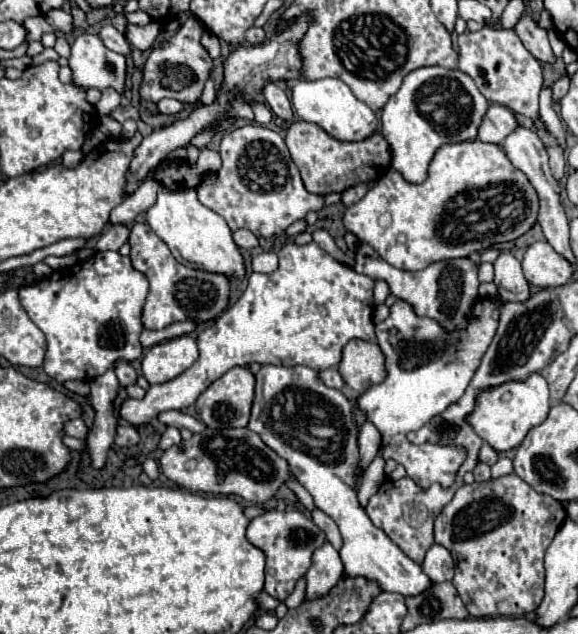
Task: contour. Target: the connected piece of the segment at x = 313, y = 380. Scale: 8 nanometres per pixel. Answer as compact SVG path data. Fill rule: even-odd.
M263 365L255 375L255 395L252 403L252 415L248 421L248 429L258 433L260 439L274 449L280 457L290 463L290 471L294 477L306 487L306 491L314 497L314 503L320 511L330 515L340 527L344 545L340 549L340 557L344 563L346 577L364 577L368 581L376 581L382 591L400 593L404 597L418 595L426 591L432 581L418 563L414 563L408 555L404 555L384 531L372 525L366 511L360 507L356 499L356 473L358 473L358 429L352 415L352 403L338 391L326 387L318 373L310 367L298 365L285 367L283 365ZM280 405L284 419L278 421L278 431L272 427L272 407ZM294 421L302 423L306 429L310 425L326 425L334 427L334 445L332 439L326 443L324 455L308 455L304 443L296 437Z

